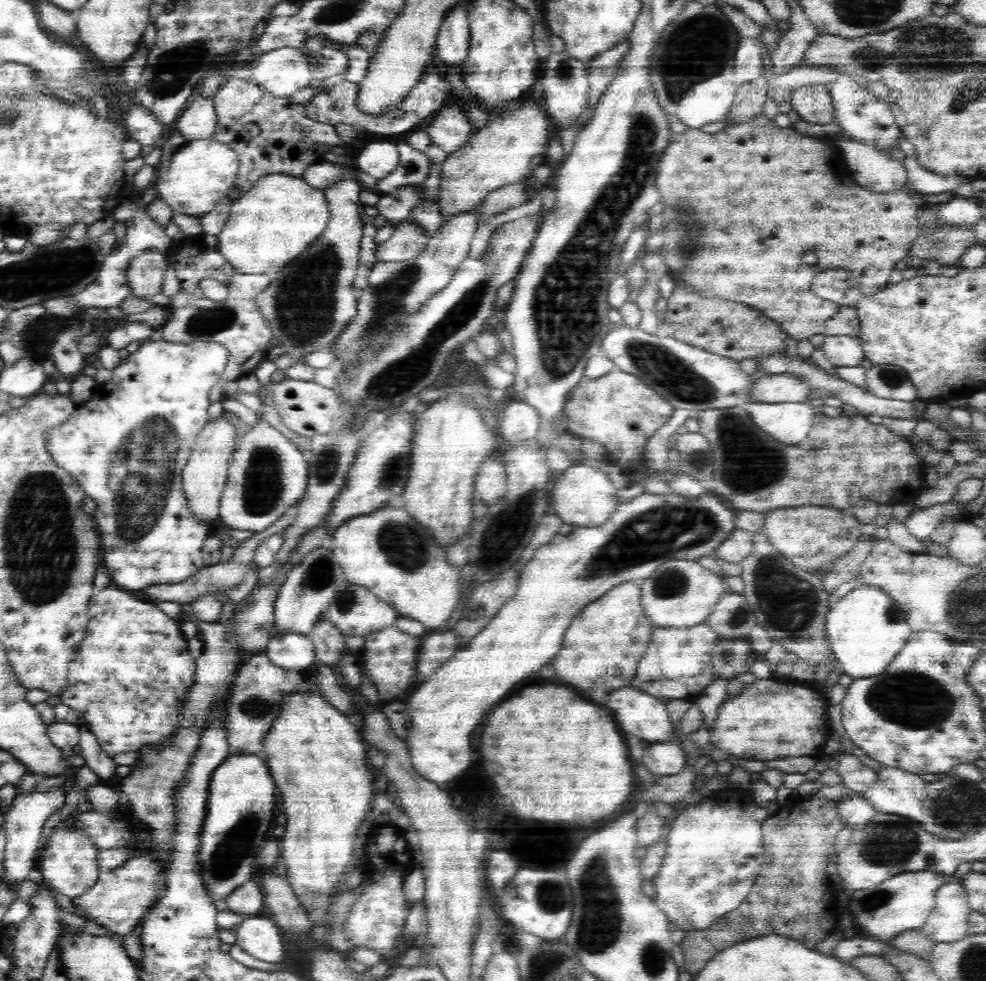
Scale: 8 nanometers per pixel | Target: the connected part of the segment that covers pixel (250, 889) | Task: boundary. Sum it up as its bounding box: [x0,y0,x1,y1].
[225,877,265,916]

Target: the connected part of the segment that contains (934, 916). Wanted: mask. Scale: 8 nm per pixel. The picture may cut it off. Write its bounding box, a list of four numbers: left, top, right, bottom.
[921,881,970,943]

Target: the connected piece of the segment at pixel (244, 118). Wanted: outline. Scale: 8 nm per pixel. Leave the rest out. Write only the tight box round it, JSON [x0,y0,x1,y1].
[213,66,343,200]

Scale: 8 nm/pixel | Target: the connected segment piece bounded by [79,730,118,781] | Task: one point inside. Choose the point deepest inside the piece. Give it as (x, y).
(103, 765)

